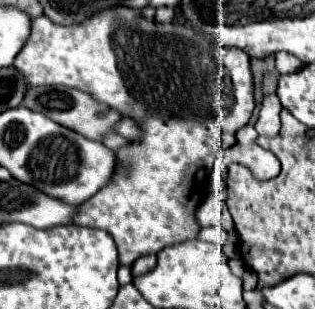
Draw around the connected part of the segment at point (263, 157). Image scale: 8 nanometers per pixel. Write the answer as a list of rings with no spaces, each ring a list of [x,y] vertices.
[[[246,125],[236,132],[236,144],[230,148],[222,148],[220,160],[224,164],[242,164],[252,170],[258,180],[274,178],[280,172],[280,162],[270,150],[262,150],[256,144],[258,132],[254,126]]]

